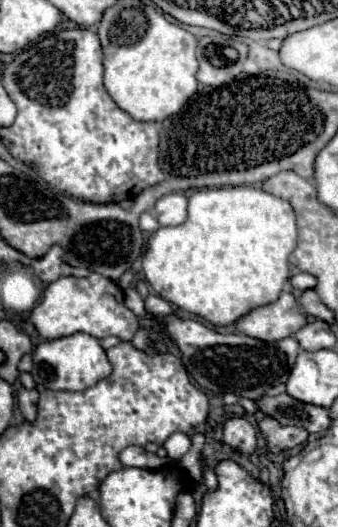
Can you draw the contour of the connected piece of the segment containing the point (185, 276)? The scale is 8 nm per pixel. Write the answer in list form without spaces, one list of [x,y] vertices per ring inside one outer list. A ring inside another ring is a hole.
[[[231,186],[195,190],[189,196],[187,208],[187,220],[181,226],[159,228],[149,236],[143,254],[143,274],[157,296],[181,310],[207,318],[215,326],[233,324],[249,310],[275,302],[289,278],[289,254],[297,246],[297,226],[291,204],[255,186]]]

